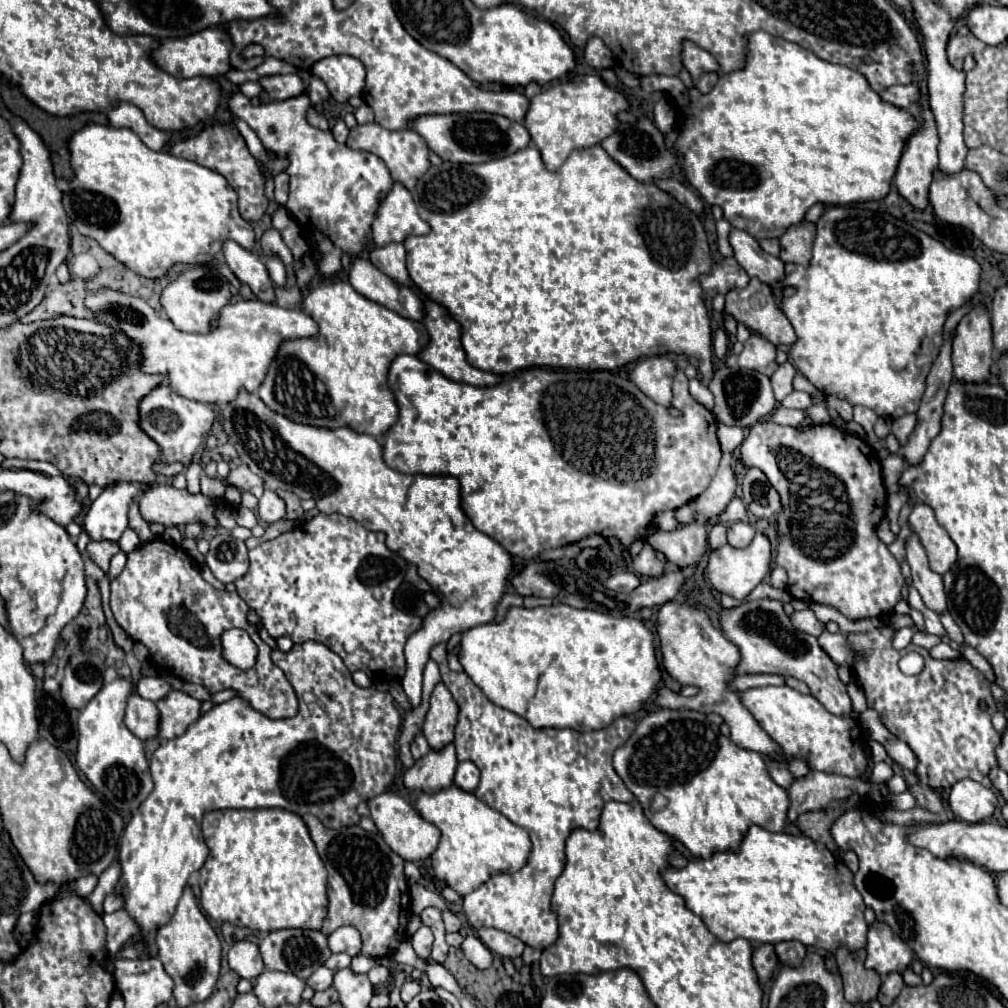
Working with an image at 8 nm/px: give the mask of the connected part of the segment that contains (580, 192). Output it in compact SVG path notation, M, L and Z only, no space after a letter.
M534 145L526 149L492 159L480 165L460 165L444 161L440 167L430 167L424 177L418 179L414 189L414 203L418 207L418 215L430 223L432 231L420 237L408 237L404 247L408 251L406 263L408 273L414 285L428 295L432 301L444 305L450 315L462 325L462 347L466 351L468 363L482 369L492 371L496 375L510 375L518 369L533 367L572 367L572 369L618 369L642 357L666 355L666 353L684 354L696 357L699 362L701 381L708 385L713 377L712 364L712 327L706 309L706 301L702 299L700 275L708 273L712 267L712 257L708 249L708 239L702 227L698 213L680 205L672 195L660 191L656 185L638 183L620 163L616 163L600 145L574 151L568 161L560 167L560 171L548 171L544 167L542 155Z

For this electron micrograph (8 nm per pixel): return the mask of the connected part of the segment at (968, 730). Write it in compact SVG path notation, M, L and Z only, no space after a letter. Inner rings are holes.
M884 625L874 631L846 635L846 647L854 655L852 671L856 683L866 693L868 707L878 713L890 733L910 745L918 757L914 773L922 783L932 789L948 791L964 777L982 781L990 769L998 765L994 751L1000 743L1000 735L990 721L992 713L998 711L990 683L966 659L932 659L926 649L912 643L906 649L896 651L892 647L894 633L892 625ZM910 651L916 651L926 659L922 673L914 677L908 677L898 669L900 657ZM980 701L986 701L988 709L982 711L978 707Z

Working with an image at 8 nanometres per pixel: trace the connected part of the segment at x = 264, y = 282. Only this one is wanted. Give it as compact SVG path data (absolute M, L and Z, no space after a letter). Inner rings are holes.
M226 241L222 251L224 251L224 259L226 259L228 267L238 277L238 281L248 285L252 289L252 293L256 295L256 299L260 299L264 303L274 303L274 299L276 299L274 287L272 287L266 267L258 255L254 251L242 249L234 241Z

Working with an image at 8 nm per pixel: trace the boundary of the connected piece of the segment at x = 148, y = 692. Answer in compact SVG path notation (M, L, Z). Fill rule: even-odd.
M142 677L140 683L136 685L136 693L150 701L158 701L158 699L166 697L170 689L172 687L162 677Z

